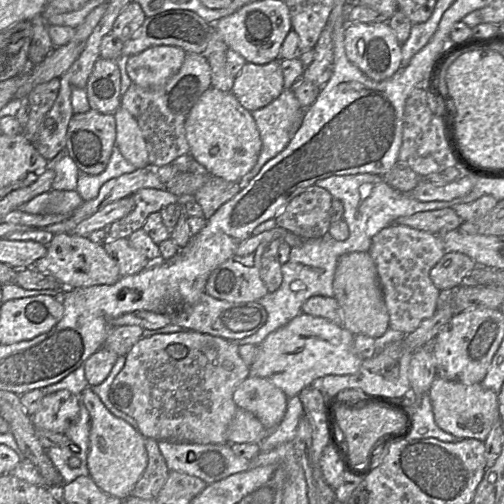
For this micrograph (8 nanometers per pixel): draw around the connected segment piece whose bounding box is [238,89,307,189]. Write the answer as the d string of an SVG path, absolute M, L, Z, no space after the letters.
M284 89L269 104L251 112L262 146L256 164L238 181L240 189L246 187L265 163L287 146L301 126L305 109L291 89Z

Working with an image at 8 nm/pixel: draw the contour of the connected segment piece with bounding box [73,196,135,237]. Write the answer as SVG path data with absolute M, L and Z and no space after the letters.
M127 196L110 203L102 210L79 223L73 230L73 234L87 237L95 230L106 229L115 221L127 216L134 206L135 201L132 196Z

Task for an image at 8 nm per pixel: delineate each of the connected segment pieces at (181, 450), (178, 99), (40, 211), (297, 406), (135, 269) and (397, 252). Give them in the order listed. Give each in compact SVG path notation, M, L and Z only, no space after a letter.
M160 440L159 450L170 471L198 477L208 485L250 469L250 460L238 457L231 444L193 444Z
M186 53L178 72L165 84L143 88L131 83L122 95L120 107L126 109L137 120L146 142L150 166L167 165L177 157L189 154L184 124L199 97L211 87L210 74L209 62L203 54Z
M51 190L23 204L17 210L38 215L67 214L84 201L76 190Z
M296 395L288 398L287 409L283 420L260 442L260 451L268 452L280 444L293 442L303 414L303 405L299 396Z
M127 238L106 241L103 247L116 262L121 277L137 274L151 264L143 253L130 245Z
M391 224L373 236L368 250L376 269L382 290L384 302L389 315L389 329L409 334L437 310L440 290L432 283L429 272L437 262L447 253L443 243L437 235L420 231L403 225Z

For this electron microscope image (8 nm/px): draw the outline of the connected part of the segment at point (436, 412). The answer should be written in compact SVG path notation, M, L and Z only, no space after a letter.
M437 376L427 395L437 426L457 438L484 442L495 422L499 420L498 393L484 388L481 383L463 384Z

